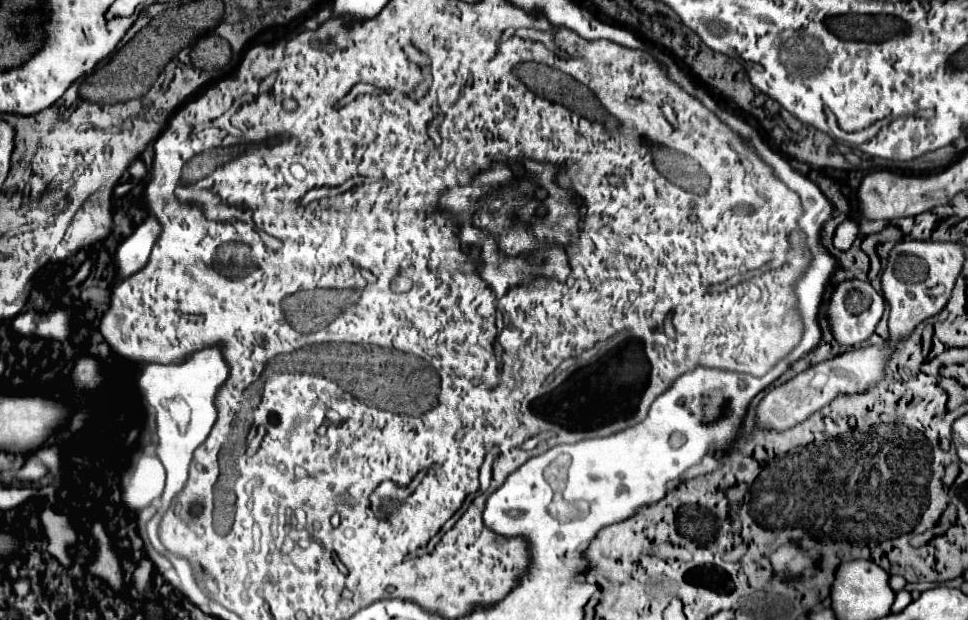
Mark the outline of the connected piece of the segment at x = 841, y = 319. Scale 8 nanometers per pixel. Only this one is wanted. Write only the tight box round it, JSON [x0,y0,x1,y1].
[825,279,885,347]

